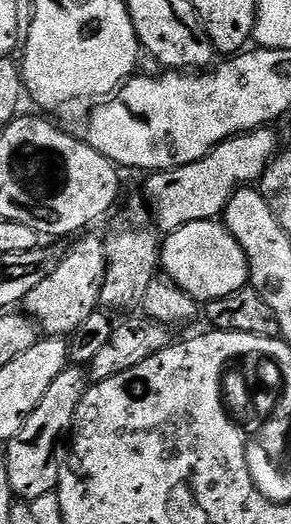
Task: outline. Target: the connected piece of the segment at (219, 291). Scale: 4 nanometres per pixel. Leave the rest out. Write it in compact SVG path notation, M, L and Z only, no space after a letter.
M218 219L189 222L181 230L166 233L161 244L161 268L166 279L200 302L229 298L229 294L248 287L251 278L245 250L241 250L226 223Z

